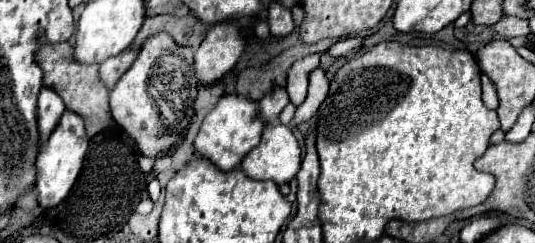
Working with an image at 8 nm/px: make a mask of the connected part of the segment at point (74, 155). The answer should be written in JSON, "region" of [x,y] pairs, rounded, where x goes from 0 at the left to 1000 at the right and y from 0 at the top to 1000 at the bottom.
{"region":[[[123,453],[108,502],[108,519],[97,535],[93,568],[79,593],[75,642],[71,642],[71,749],[67,749],[67,782],[71,782],[71,840],[79,856],[97,856],[108,848],[127,790],[135,782],[153,675],[157,675],[157,642],[164,617],[164,560],[157,535],[157,486],[135,453]]]}

